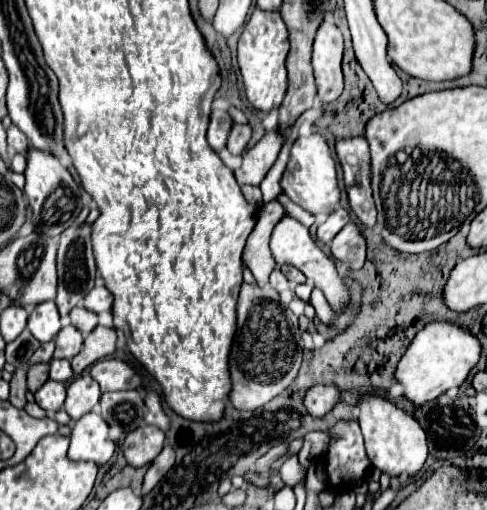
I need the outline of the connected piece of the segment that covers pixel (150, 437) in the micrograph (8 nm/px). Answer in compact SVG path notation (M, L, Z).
M141 425L125 437L121 449L131 467L143 467L149 465L159 455L163 445L165 433L159 427Z

